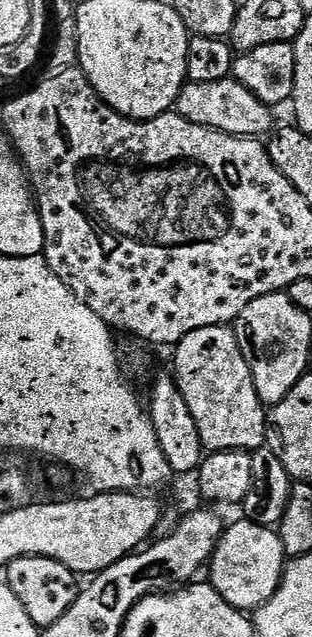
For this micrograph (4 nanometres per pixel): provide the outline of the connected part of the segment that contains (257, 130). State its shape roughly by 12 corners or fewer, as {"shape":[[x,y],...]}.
{"shape":[[233,77],[187,82],[176,111],[226,135],[262,137],[275,112]]}

